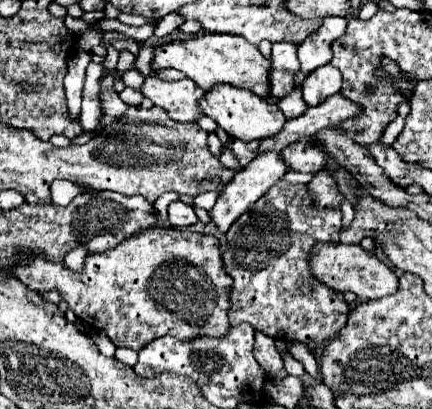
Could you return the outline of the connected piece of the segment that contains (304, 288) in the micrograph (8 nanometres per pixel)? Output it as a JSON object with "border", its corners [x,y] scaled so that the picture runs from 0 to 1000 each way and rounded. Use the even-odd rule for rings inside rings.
{"border":[[[644,443],[630,452],[616,477],[606,477],[523,570],[523,609],[514,623],[519,658],[537,677],[532,707],[532,756],[528,780],[532,800],[556,790],[579,790],[593,809],[606,809],[620,824],[657,829],[657,834],[699,834],[727,858],[745,834],[773,824],[806,785],[810,746],[796,736],[796,716],[769,711],[718,672],[718,599],[745,594],[782,594],[782,570],[792,560],[792,521],[745,521],[727,511],[727,501],[699,501],[694,491],[718,491],[708,472],[708,452],[671,452]]]}

